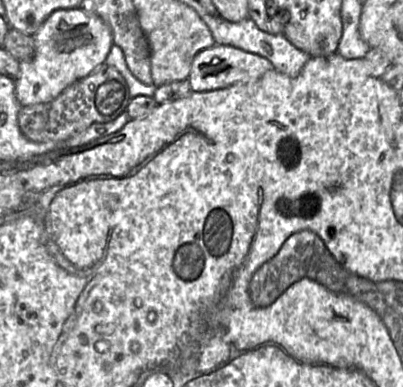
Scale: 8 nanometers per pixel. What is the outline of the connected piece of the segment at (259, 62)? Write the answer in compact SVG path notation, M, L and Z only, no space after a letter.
M215 44L200 51L194 57L188 80L192 91L204 92L226 88L238 83L257 82L266 72L273 69L272 63L262 56L230 45Z

